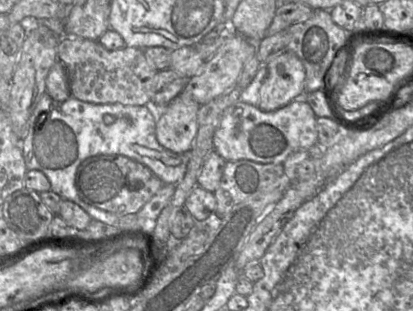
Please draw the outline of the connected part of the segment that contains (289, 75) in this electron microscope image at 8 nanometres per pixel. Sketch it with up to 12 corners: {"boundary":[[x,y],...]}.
{"boundary":[[291,51],[262,64],[259,108],[278,110],[304,94],[305,68]]}

